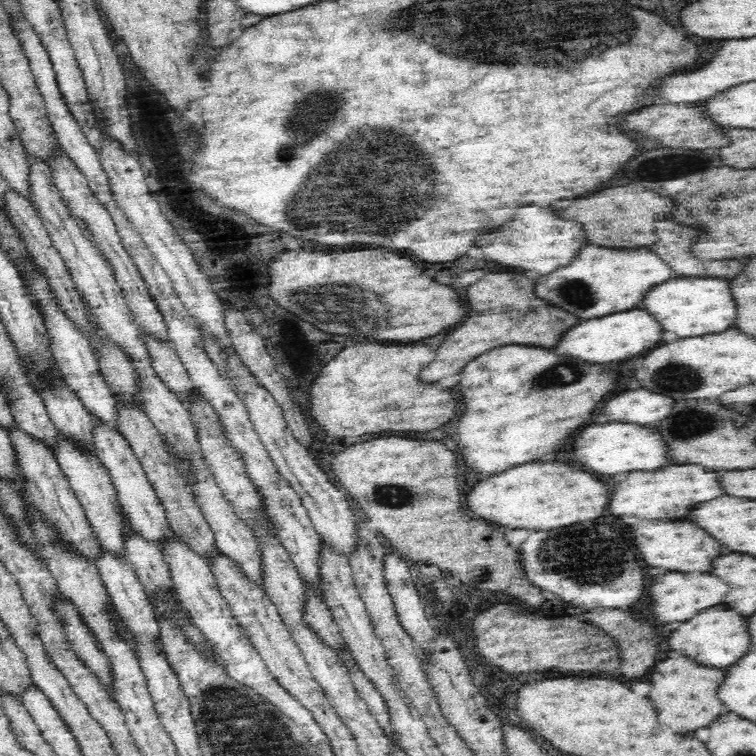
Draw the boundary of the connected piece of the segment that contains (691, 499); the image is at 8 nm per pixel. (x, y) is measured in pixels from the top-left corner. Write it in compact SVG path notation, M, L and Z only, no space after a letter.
M664 464L656 470L630 472L624 480L612 484L608 512L614 516L636 516L642 520L680 521L690 506L706 502L718 496L718 482L714 472L706 472L700 466L687 464Z

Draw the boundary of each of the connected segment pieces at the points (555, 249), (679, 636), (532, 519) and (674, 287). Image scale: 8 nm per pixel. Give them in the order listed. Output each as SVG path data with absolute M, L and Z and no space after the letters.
M522 206L514 212L512 220L474 238L472 246L480 252L480 258L486 262L494 262L502 268L518 270L518 272L538 272L545 275L563 263L570 262L570 256L584 246L582 230L574 226L574 222L558 220L550 214L548 208L538 206Z
M725 605L708 606L692 618L683 620L678 628L670 632L668 648L672 656L686 657L696 665L724 670L751 649L747 644L746 625L742 624L742 618L744 616L738 616Z
M526 462L522 466L508 468L500 474L480 480L466 492L466 512L472 518L486 520L510 530L552 530L572 526L584 520L596 520L606 508L608 486L594 476L574 470L574 466L560 462Z
M672 278L650 287L642 294L636 309L654 318L660 330L661 343L724 332L730 324L730 290L718 278Z

